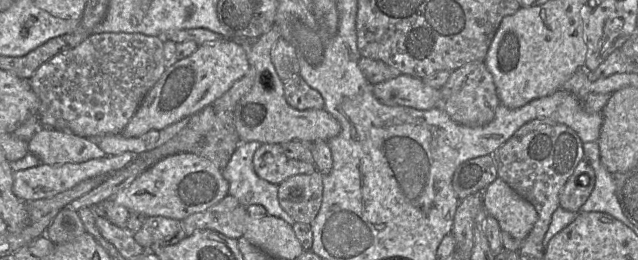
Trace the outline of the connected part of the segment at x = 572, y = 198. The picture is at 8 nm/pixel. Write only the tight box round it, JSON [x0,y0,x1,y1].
[559,158,595,212]

